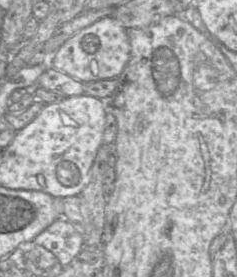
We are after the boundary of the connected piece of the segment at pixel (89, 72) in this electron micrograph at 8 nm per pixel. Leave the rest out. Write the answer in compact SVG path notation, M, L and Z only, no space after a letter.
M105 17L68 39L56 53L50 53L50 67L85 83L117 78L130 59L127 29L115 18Z

